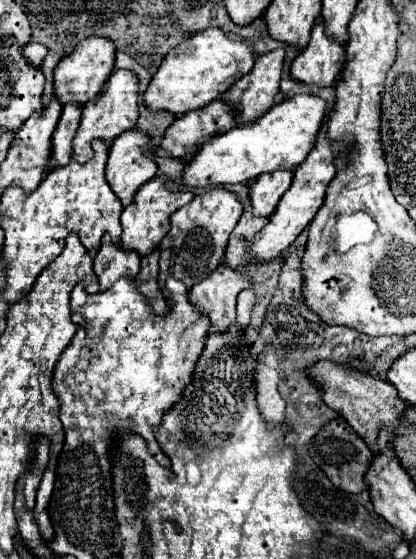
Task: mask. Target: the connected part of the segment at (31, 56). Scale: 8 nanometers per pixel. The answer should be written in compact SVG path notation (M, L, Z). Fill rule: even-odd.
M29 41L25 47L23 47L23 53L25 53L25 57L27 57L27 61L31 61L33 65L41 65L41 61L45 59L45 55L47 55L47 47L45 45L41 45L41 43L33 43L33 41Z

